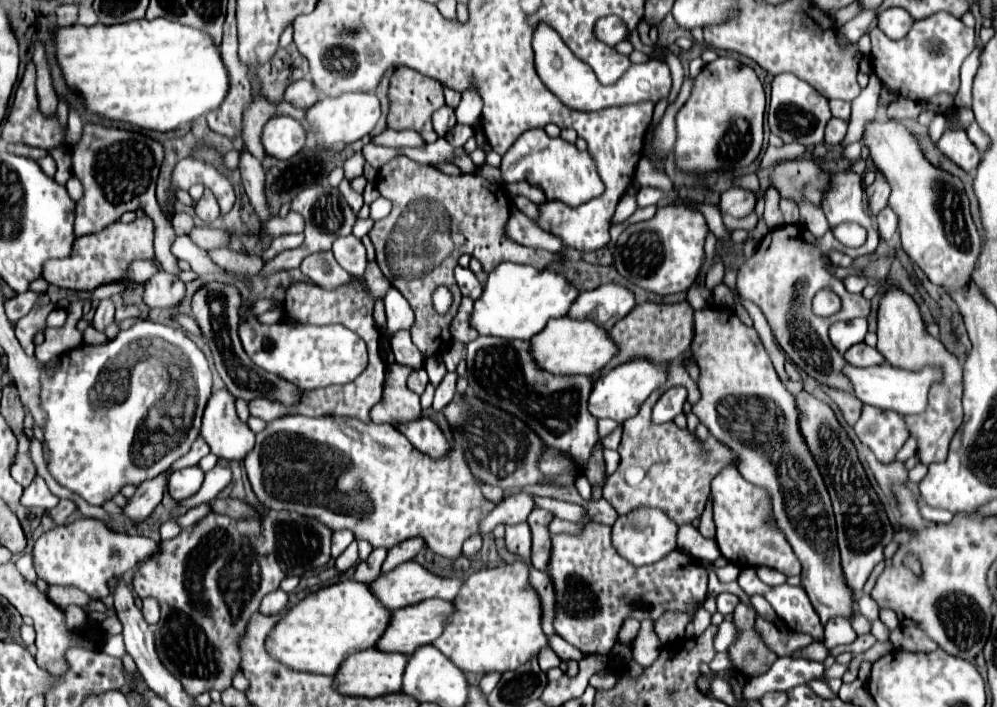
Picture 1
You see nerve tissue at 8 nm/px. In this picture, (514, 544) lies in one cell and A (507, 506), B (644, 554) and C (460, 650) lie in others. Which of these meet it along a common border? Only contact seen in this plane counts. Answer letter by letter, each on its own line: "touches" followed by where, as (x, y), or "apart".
A: touches (515, 524)
B: apart
C: touches (522, 559)

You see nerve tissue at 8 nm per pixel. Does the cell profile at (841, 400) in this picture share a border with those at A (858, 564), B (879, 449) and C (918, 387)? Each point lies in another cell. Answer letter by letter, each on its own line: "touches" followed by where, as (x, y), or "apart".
A: touches (833, 406)
B: touches (860, 415)
C: touches (858, 398)

